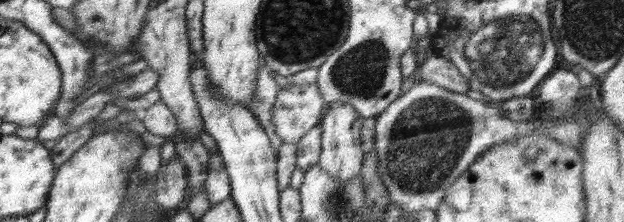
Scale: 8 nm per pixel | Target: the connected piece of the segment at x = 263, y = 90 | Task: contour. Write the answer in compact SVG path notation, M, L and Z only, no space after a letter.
M260 58L260 66L258 77L256 80L255 94L253 98L248 102L247 107L250 112L255 115L258 123L266 130L267 136L270 138L271 146L276 150L276 157L278 158L278 148L283 144L282 140L276 135L274 124L272 124L272 110L277 93L280 86L277 85L275 79L273 79L272 70L264 64L264 59Z

